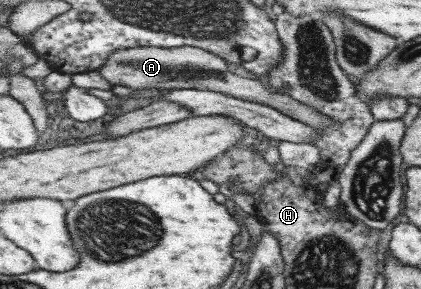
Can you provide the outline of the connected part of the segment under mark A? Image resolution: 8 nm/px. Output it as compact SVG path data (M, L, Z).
M131 47L131 49L117 49L113 55L109 55L107 63L97 69L97 72L112 86L124 85L137 91L148 88L168 89L198 89L217 91L231 94L237 98L261 103L277 109L280 113L298 119L307 125L331 127L337 120L320 113L315 107L300 103L297 99L283 92L272 92L261 81L238 77L227 69L228 61L199 47Z

